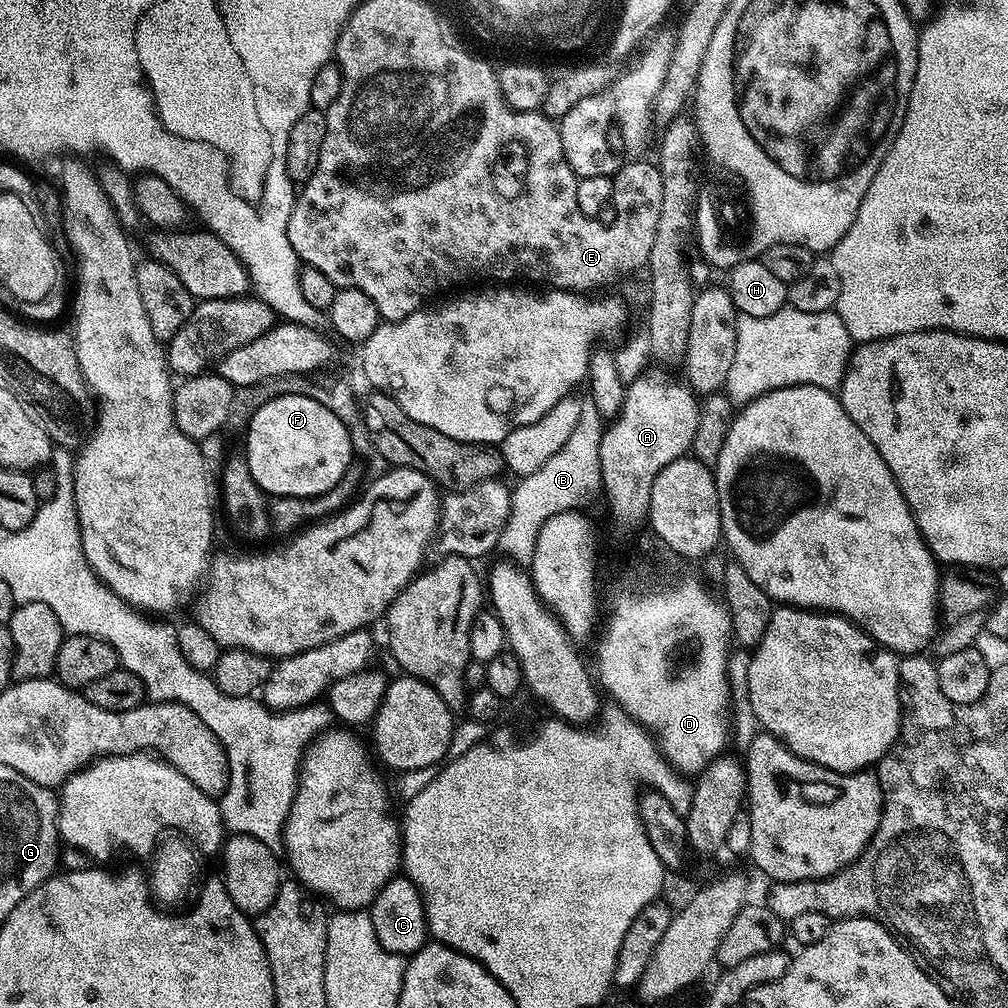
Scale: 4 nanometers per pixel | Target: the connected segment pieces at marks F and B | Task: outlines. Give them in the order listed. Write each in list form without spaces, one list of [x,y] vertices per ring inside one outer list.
[[[298,394],[273,395],[272,400],[248,420],[246,430],[248,469],[256,485],[272,498],[321,496],[339,482],[354,463],[352,439],[346,426],[342,426],[322,402],[314,402],[314,398]]]
[[[581,397],[582,412],[578,426],[570,439],[558,453],[554,454],[538,472],[521,477],[512,491],[510,518],[500,535],[499,549],[504,550],[513,561],[526,564],[531,561],[534,546],[543,526],[554,514],[573,511],[580,500],[592,493],[604,478],[604,466],[600,462],[600,442],[604,433],[604,417],[598,410],[594,398]]]

